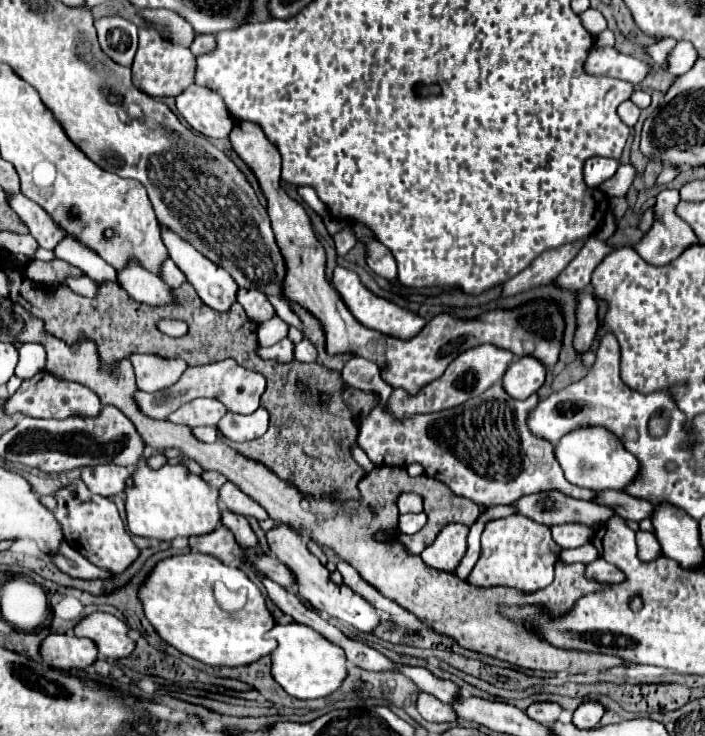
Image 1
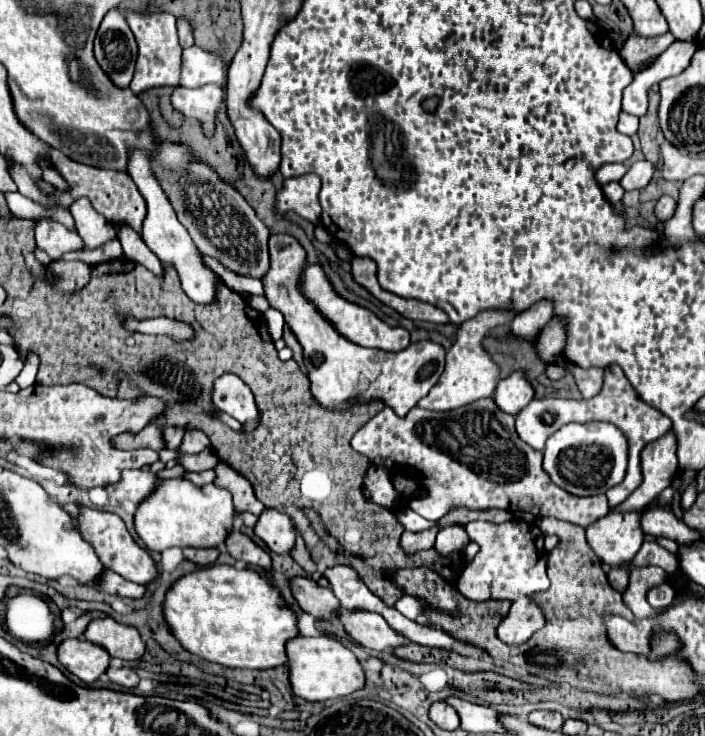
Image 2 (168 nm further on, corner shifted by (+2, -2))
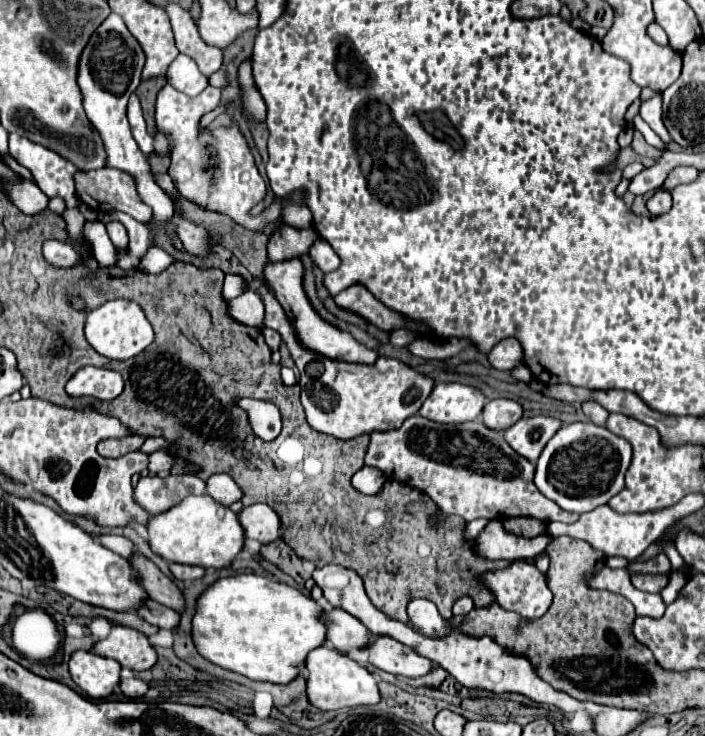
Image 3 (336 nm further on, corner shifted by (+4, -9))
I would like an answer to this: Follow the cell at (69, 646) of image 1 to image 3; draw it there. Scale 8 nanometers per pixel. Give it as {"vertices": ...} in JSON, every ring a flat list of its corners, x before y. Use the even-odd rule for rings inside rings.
{"vertices":[[75,651,71,655,71,659,69,659,69,673,71,673,73,681,91,699,103,699,103,697,111,695,113,693,113,687,119,683,119,671,121,671,121,665,117,661,105,659,101,655,95,655,93,651]]}

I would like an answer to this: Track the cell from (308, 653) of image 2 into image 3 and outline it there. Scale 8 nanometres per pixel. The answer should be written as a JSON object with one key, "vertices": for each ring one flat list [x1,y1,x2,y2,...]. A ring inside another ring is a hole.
{"vertices":[[317,647,309,651,307,655,307,699,313,707,321,711,331,711,331,709,343,709,343,707,355,707,355,705,373,705,379,701,379,689,371,673,349,659,347,655,339,653,337,649,327,649,327,647]]}

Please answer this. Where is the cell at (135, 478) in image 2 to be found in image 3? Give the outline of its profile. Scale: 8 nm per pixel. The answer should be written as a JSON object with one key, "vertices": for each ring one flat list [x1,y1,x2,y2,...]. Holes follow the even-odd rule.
{"vertices":[[147,475,141,477,133,489,133,499,151,515,171,509,175,503,189,495,203,495,207,483,197,475]]}

